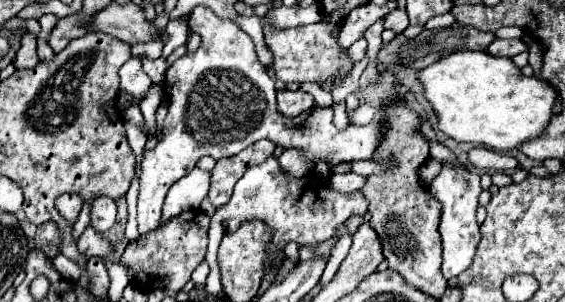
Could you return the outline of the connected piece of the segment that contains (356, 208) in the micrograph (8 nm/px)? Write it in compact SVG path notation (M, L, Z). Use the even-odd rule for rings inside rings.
M270 156L266 162L246 170L246 174L236 184L230 202L226 206L216 208L216 214L222 222L226 222L228 232L236 232L238 226L246 220L262 220L274 230L274 238L268 248L268 262L266 262L266 272L270 272L272 256L278 248L284 248L288 242L296 242L298 246L308 246L332 238L336 228L344 224L352 214L360 214L360 216L366 214L366 200L362 192L338 194L328 184L312 176L304 176L298 180L288 178L280 170L278 158Z

